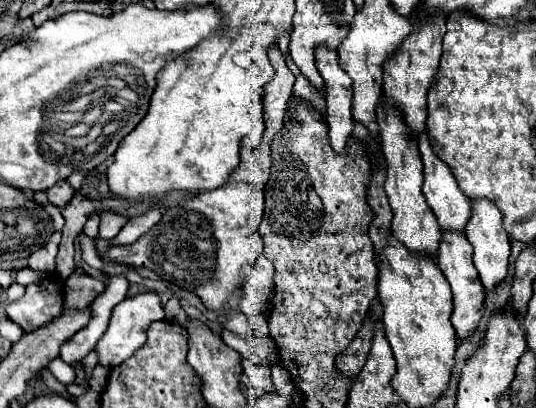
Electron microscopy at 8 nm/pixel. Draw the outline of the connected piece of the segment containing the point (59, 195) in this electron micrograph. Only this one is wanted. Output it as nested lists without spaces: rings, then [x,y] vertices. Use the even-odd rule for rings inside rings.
[[[60,180],[58,184],[54,184],[52,188],[46,190],[46,196],[48,196],[50,204],[54,204],[58,208],[66,208],[68,202],[72,200],[72,196],[74,196],[74,190],[66,180]]]

